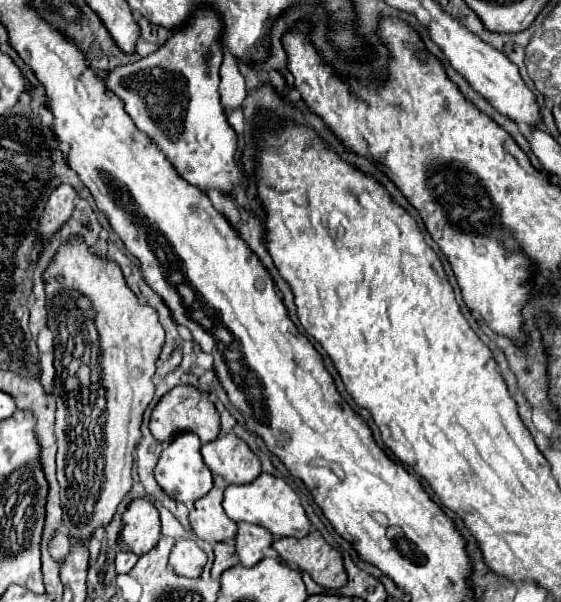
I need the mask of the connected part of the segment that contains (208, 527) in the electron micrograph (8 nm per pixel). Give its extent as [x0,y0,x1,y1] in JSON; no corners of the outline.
[189,475,237,543]

